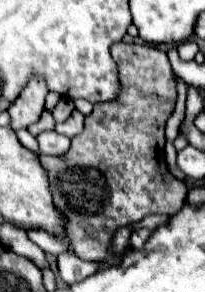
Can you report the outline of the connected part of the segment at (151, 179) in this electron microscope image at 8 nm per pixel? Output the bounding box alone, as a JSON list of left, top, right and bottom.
[41,42,187,264]

